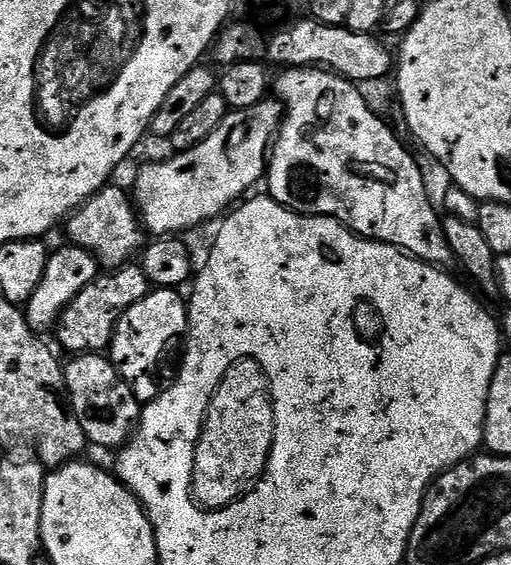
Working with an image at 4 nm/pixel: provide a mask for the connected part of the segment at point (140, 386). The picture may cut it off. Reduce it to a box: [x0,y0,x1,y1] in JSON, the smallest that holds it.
[110,288,188,398]

